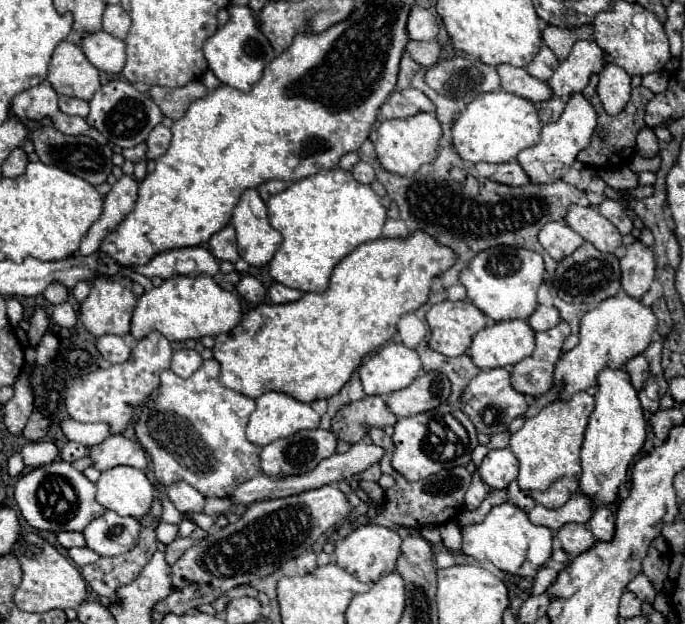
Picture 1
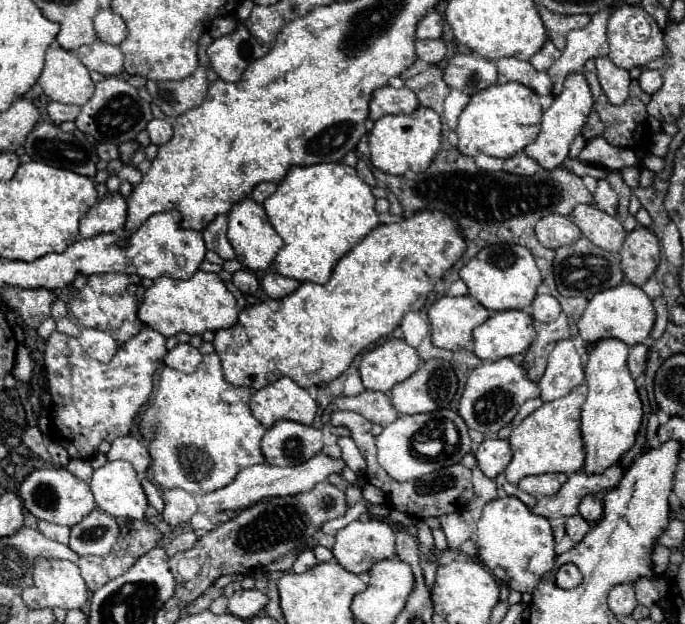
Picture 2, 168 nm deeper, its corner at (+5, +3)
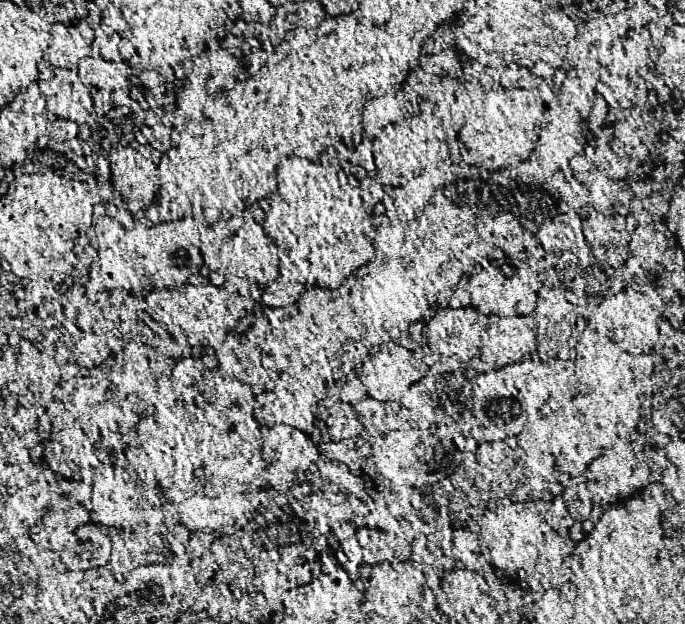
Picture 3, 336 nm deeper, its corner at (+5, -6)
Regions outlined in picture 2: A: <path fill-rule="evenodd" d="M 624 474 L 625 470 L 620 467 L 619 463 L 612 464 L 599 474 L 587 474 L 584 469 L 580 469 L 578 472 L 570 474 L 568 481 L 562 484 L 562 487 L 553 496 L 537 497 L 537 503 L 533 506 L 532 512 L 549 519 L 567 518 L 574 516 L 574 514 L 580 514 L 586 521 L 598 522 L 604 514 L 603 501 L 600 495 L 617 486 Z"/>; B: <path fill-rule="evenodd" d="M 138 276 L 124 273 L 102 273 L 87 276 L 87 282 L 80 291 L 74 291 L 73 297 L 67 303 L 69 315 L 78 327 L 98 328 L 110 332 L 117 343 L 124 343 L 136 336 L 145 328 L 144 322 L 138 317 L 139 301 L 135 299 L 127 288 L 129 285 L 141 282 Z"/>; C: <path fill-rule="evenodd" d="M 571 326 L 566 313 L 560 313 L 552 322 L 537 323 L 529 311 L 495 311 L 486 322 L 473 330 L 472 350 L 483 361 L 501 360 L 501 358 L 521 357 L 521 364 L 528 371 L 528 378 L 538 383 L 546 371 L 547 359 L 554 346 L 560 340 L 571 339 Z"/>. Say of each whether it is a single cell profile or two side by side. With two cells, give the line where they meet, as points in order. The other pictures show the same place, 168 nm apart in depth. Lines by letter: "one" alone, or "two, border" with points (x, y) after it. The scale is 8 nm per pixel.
A: two, border (599, 495), (587, 493), (577, 505), (578, 513)
B: one
C: two, border (536, 322), (534, 324), (533, 339), (521, 357)

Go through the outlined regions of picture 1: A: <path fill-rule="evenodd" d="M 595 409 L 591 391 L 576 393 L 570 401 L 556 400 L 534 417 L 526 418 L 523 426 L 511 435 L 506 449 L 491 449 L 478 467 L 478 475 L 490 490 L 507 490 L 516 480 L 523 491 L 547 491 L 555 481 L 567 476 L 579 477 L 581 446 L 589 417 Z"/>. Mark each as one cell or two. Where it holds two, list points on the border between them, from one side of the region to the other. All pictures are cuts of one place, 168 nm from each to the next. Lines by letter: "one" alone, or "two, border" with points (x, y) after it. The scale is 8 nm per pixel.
A: two, border (508, 447), (518, 461), (519, 466), (516, 479)

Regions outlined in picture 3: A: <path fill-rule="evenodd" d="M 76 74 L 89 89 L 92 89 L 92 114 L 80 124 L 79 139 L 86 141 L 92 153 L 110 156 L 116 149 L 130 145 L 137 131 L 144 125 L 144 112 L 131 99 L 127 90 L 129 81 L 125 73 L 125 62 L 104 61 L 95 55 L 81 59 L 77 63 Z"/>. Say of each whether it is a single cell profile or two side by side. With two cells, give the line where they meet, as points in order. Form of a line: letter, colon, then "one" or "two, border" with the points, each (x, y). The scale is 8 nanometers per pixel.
A: two, border (92, 89), (109, 90), (126, 89)

